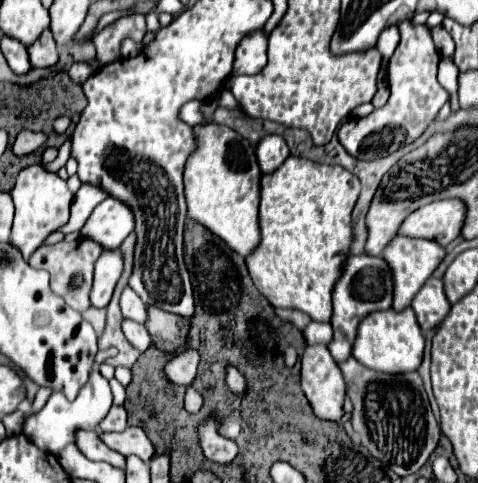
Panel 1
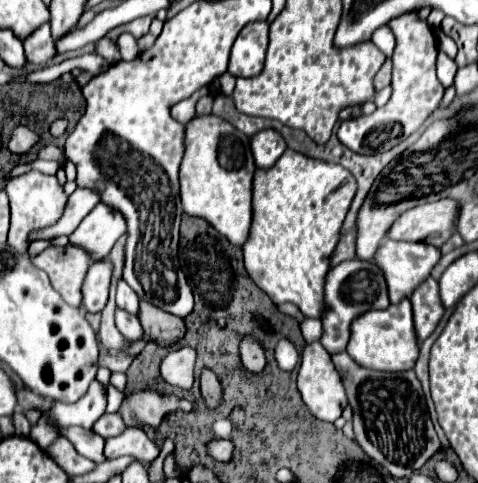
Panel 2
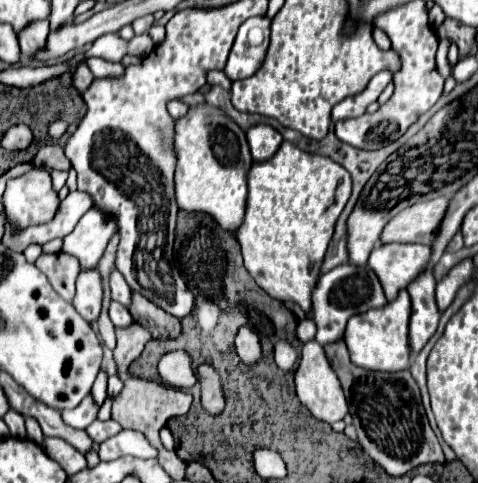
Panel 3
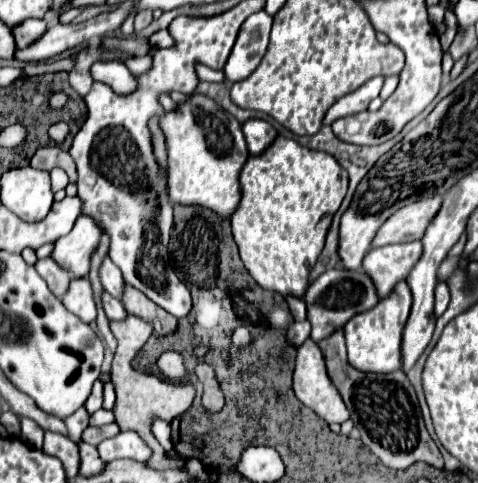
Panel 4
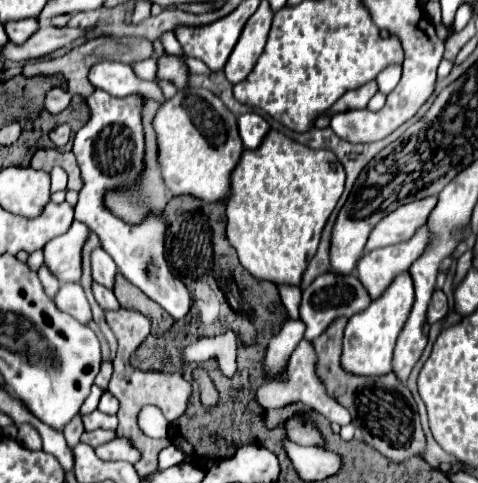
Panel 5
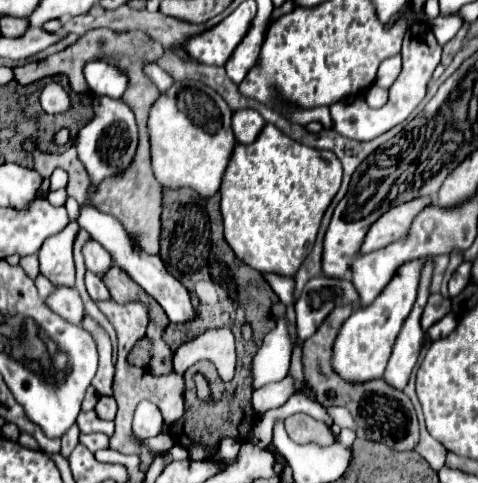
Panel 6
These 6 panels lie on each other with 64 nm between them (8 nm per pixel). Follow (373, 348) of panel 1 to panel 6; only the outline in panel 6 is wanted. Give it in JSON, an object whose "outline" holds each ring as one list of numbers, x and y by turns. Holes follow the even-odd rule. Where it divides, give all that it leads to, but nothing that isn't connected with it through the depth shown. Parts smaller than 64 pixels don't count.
{"outline":[[424,258,404,264,370,306,354,310,352,316,342,324,338,338,336,338,336,344,334,344,334,358,332,360,334,360,336,372,344,380,364,382,364,380,374,380,374,378,384,376,394,340,396,340,406,316,412,310,412,300,416,300,418,276,420,276,422,262,424,262]]}

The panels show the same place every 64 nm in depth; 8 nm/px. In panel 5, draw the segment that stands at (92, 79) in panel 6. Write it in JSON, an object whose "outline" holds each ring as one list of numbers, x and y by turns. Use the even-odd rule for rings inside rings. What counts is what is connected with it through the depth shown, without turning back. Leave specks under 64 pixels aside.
{"outline":[[98,62,90,69,88,79,95,88,102,88,118,98,128,94,144,94,158,104,166,102,158,84,136,78,132,68,122,62]]}

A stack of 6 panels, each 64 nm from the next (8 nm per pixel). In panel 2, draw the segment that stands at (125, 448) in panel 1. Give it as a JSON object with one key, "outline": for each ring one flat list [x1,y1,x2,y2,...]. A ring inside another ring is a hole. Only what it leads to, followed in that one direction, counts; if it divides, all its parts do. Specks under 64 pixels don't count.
{"outline":[[126,428,122,434,106,438,104,448,108,459,118,456,134,456,136,460,154,460,158,456,156,444,140,428]]}

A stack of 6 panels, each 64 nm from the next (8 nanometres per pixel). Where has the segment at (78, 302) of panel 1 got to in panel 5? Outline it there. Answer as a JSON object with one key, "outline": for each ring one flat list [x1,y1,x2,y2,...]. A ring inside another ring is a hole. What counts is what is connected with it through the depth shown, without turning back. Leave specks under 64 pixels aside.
{"outline":[[42,264,40,266,40,270,38,270,38,276,40,276,40,282,44,284,44,288,46,288,46,292,48,292,48,296,56,296,58,294,58,290,60,290,60,286,62,286,62,282,48,270,48,266,46,264]]}

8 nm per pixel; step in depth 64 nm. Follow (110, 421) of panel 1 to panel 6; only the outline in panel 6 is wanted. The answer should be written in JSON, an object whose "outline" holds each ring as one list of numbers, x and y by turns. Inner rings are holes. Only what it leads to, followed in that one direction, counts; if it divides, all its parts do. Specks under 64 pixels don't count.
{"outline":[[94,432,94,434,80,434,80,442,90,450,90,452,96,452,100,448,106,448,108,446,108,440,110,436,102,434,102,432]]}

